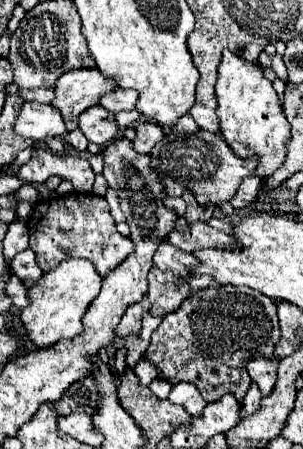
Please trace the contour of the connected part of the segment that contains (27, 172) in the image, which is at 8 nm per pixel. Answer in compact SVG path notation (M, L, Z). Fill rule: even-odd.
M46 148L34 150L30 162L22 164L16 176L22 184L44 184L50 176L62 176L72 180L76 192L92 192L94 184L94 170L84 156L58 156Z

